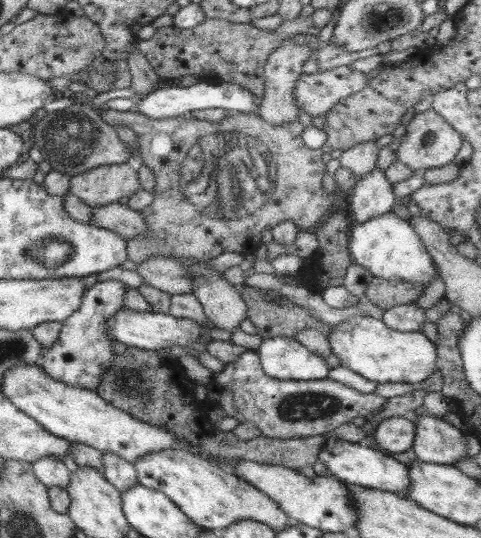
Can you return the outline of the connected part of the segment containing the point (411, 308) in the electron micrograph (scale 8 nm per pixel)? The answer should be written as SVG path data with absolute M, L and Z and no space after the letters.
M415 302L408 304L394 305L392 308L384 311L381 321L394 330L400 332L421 332L424 322L428 320Z

